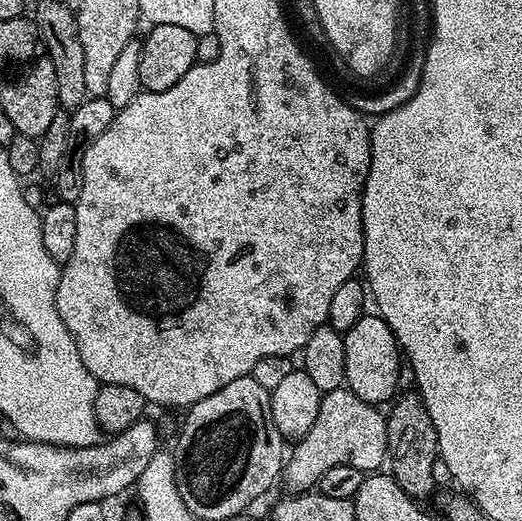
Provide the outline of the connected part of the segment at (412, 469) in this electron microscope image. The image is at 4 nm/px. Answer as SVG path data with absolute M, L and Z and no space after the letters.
M398 395L388 409L385 425L387 426L387 446L389 447L388 471L412 500L425 502L425 499L435 491L432 467L439 459L439 453L435 422L431 422L431 414L427 414L427 406L421 400L420 395Z

